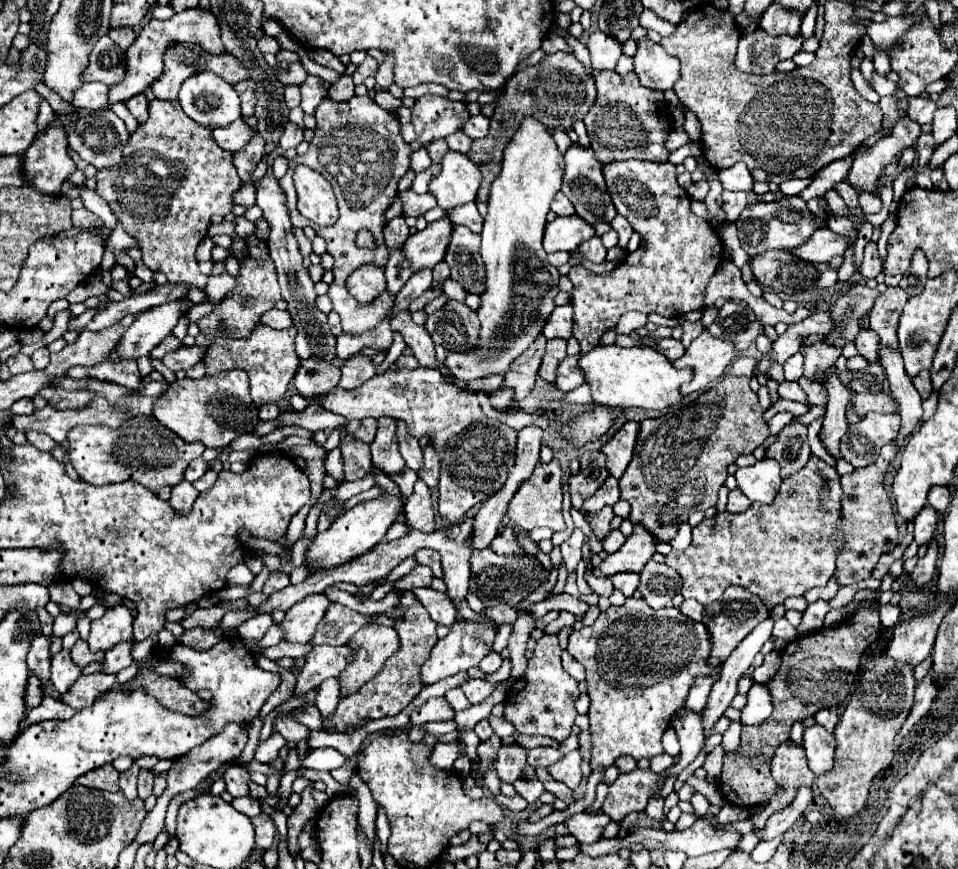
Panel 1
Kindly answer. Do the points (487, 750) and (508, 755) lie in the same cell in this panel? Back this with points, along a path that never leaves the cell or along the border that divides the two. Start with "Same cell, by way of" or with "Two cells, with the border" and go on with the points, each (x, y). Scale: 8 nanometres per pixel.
Two cells, with the border (494, 765), (497, 752), (499, 751), (499, 748), (502, 745)

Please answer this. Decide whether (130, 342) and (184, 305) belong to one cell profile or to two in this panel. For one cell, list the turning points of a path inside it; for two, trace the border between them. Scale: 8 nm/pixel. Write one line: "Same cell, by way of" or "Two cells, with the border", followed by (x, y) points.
Same cell, by way of (154, 326)

